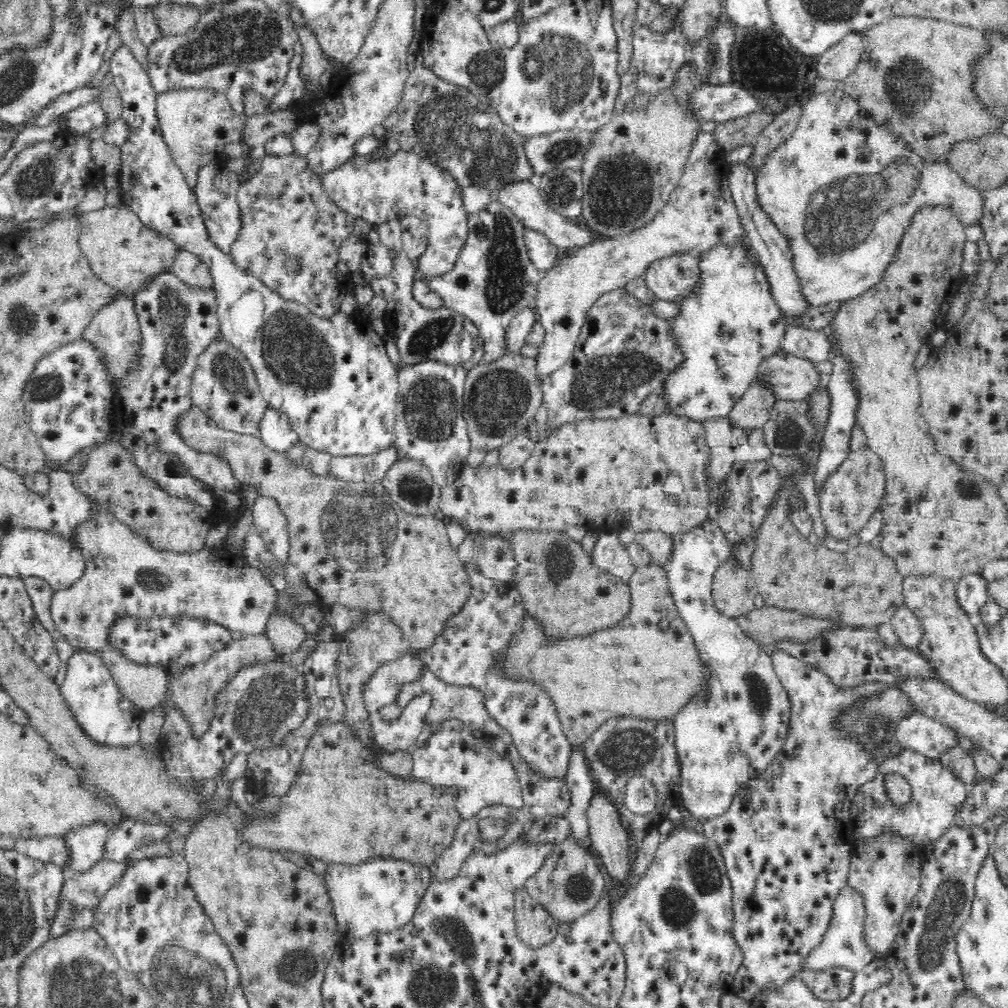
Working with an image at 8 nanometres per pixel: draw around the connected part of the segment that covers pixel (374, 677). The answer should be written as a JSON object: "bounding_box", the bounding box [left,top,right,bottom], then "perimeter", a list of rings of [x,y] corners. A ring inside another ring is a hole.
{"bounding_box":[361,647,420,714],"perimeter":[[[411,647],[400,660],[381,664],[361,688],[363,707],[374,714],[383,704],[396,702],[400,685],[419,677],[420,671],[420,652]]]}

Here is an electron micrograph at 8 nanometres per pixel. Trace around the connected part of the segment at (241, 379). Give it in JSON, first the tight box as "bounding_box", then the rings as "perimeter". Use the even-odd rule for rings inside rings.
{"bounding_box":[191,336,269,436],"perimeter":[[[221,336],[216,340],[198,358],[196,370],[191,378],[191,402],[193,406],[208,413],[220,428],[247,436],[258,436],[260,420],[269,408],[268,401],[262,400],[263,396],[236,396],[236,386],[246,386],[248,390],[259,388],[257,377],[249,360],[240,351],[222,340]]]}

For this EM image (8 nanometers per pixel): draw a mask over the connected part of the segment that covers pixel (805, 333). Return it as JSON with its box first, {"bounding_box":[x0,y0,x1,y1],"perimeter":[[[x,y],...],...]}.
{"bounding_box":[779,323,830,363],"perimeter":[[[788,323],[779,340],[779,352],[814,363],[830,359],[830,344],[822,329],[810,330]]]}

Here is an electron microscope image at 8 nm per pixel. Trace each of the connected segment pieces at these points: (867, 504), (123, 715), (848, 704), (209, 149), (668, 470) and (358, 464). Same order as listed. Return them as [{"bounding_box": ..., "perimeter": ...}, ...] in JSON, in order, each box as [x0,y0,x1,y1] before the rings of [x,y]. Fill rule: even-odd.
[{"bounding_box":[817,451,885,540],"perimeter":[[[854,451],[849,457],[840,463],[824,480],[817,492],[820,502],[820,514],[822,522],[826,526],[826,532],[834,539],[848,540],[852,535],[858,535],[860,530],[868,524],[868,518],[876,510],[881,508],[882,496],[884,496],[885,476],[881,465],[881,458],[872,451]]]},{"bounding_box":[59,648,143,748],"perimeter":[[[76,648],[67,662],[64,683],[59,689],[85,736],[108,748],[130,748],[139,744],[138,724],[143,710],[117,687],[104,661],[87,649]]]},{"bounding_box":[702,648,958,1004],"perimeter":[[[778,648],[772,649],[770,652],[771,659],[773,660],[773,669],[776,671],[781,684],[787,692],[790,701],[790,714],[789,714],[789,725],[787,735],[783,747],[776,753],[775,759],[761,772],[758,778],[752,779],[744,784],[734,796],[734,800],[728,807],[728,810],[720,816],[711,818],[707,821],[702,821],[703,833],[720,845],[720,852],[724,857],[726,868],[728,871],[728,878],[732,885],[732,904],[734,912],[736,912],[736,922],[734,922],[734,928],[732,929],[733,937],[737,942],[737,946],[743,954],[743,962],[738,967],[738,972],[734,976],[734,982],[732,982],[732,992],[748,1001],[750,1004],[760,1001],[764,1001],[769,993],[777,991],[782,985],[789,982],[792,977],[804,977],[806,972],[804,970],[804,962],[810,955],[810,952],[814,948],[818,948],[822,940],[824,940],[824,934],[830,926],[830,920],[834,916],[834,900],[838,898],[841,888],[848,885],[848,874],[850,874],[850,860],[852,860],[852,842],[854,838],[851,836],[851,818],[850,818],[850,807],[852,804],[853,796],[858,792],[858,788],[861,784],[871,782],[878,774],[878,768],[880,761],[878,761],[878,755],[876,750],[880,750],[884,744],[890,744],[895,742],[897,746],[902,748],[912,748],[916,751],[934,759],[939,758],[939,754],[946,748],[952,745],[958,745],[958,734],[946,726],[940,724],[933,718],[927,717],[924,713],[921,713],[917,709],[898,717],[896,721],[872,721],[868,726],[867,736],[869,739],[862,743],[856,733],[850,733],[846,729],[842,729],[840,725],[840,716],[842,714],[848,714],[852,710],[852,706],[856,706],[858,702],[862,700],[870,700],[874,696],[880,696],[882,692],[886,692],[890,686],[884,681],[864,681],[857,685],[840,686],[834,684],[834,681],[823,672],[818,669],[806,664],[803,660],[796,658],[784,650]]]},{"bounding_box":[156,89,244,189],"perimeter":[[[178,89],[157,95],[156,114],[164,142],[170,151],[170,155],[181,173],[185,176],[187,185],[193,189],[197,183],[197,174],[200,167],[217,162],[226,144],[238,142],[242,138],[244,128],[244,116],[233,111],[228,98],[224,94],[213,89]]]},{"bounding_box":[440,410,710,544],"perimeter":[[[670,410],[657,416],[634,413],[601,419],[583,418],[550,430],[546,440],[537,441],[534,452],[520,468],[505,471],[499,466],[465,466],[454,484],[441,488],[440,512],[446,520],[460,521],[466,531],[476,537],[508,537],[519,531],[561,531],[574,543],[581,544],[590,529],[619,532],[627,528],[637,534],[657,531],[672,536],[684,535],[710,520],[707,486],[710,458],[703,422]],[[670,476],[678,476],[682,482],[683,490],[678,496],[664,492]]]},{"bounding_box":[330,444,400,484],"perimeter":[[[395,444],[390,448],[375,452],[374,455],[351,458],[347,456],[333,457],[330,461],[330,471],[340,476],[345,483],[357,484],[369,482],[379,484],[388,471],[388,467],[399,458],[400,454]]]}]

